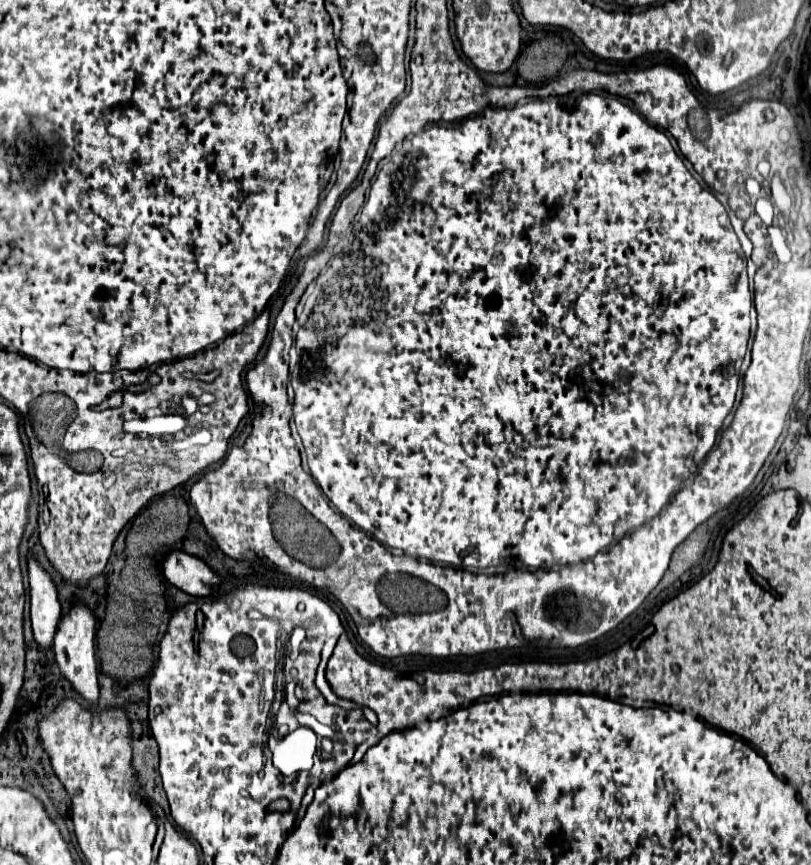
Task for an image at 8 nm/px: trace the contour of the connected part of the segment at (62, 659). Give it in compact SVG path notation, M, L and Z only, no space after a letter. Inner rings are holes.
M75 605L67 615L61 617L55 641L53 641L53 651L55 651L55 661L59 665L61 675L73 685L73 689L89 703L99 701L99 681L97 681L97 661L95 661L95 617L91 611L83 605Z

